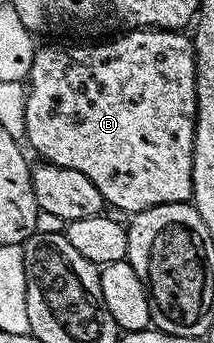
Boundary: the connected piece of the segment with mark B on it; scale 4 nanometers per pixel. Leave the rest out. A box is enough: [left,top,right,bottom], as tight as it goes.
[25,29,196,212]

